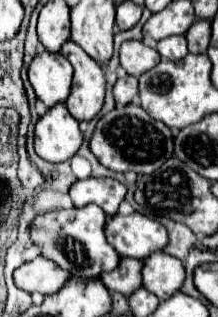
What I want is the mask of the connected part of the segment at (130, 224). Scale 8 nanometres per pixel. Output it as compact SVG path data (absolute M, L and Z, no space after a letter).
M143 213L113 215L105 223L105 237L121 257L147 259L167 245L167 229Z

